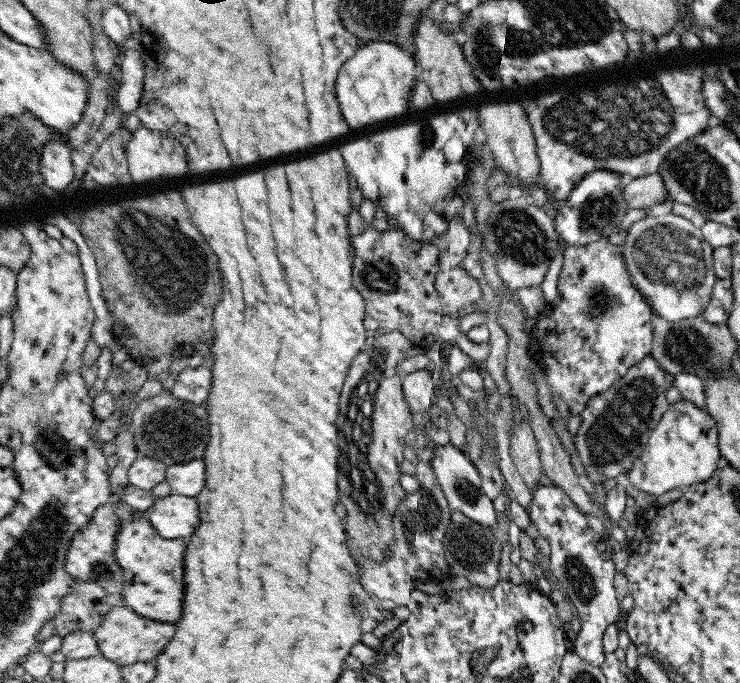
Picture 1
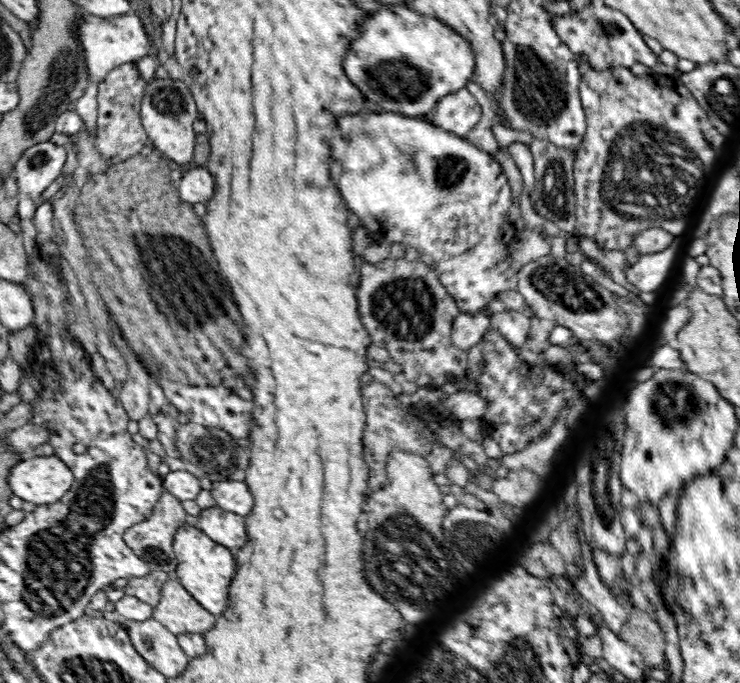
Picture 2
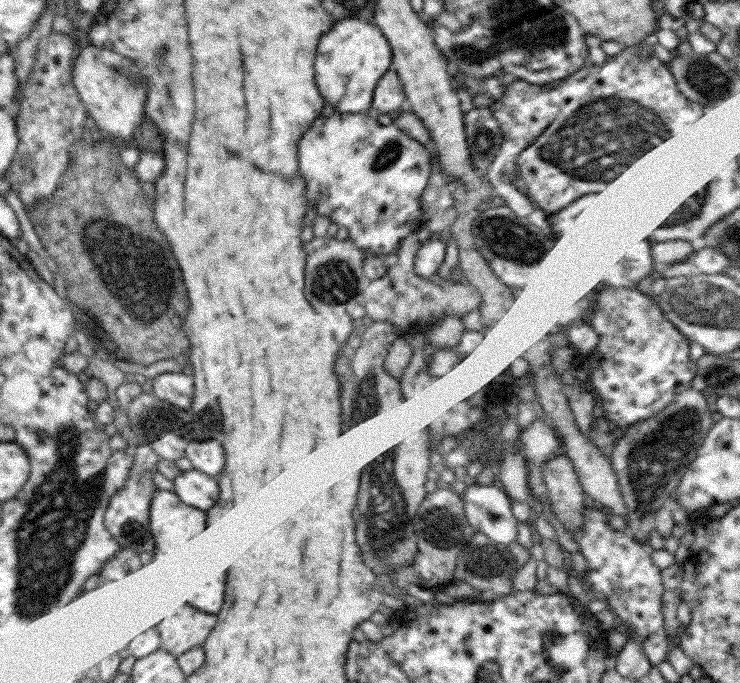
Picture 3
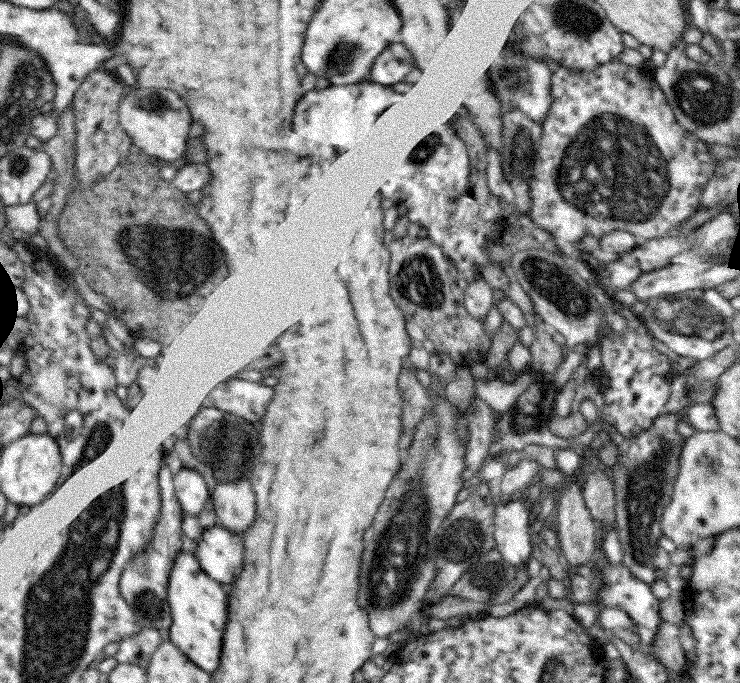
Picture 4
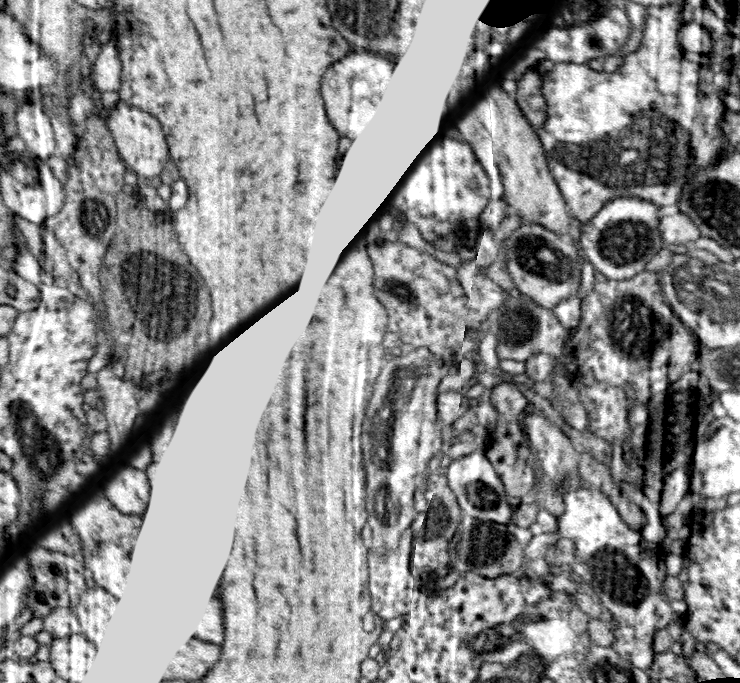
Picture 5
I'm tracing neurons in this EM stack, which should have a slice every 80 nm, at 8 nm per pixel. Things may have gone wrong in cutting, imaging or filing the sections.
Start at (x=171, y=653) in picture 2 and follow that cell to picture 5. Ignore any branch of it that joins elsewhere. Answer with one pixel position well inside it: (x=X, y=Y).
(x=78, y=660)

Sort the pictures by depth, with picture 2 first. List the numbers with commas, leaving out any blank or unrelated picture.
2, 4, 3, 1, 5

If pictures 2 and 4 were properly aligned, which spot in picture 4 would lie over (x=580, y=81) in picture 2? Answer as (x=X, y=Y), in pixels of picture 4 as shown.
(x=555, y=68)

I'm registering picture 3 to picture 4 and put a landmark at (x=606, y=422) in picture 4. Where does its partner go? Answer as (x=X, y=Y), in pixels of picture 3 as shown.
(x=604, y=407)

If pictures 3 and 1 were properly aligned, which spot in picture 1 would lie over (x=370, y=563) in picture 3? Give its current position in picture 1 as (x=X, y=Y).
(x=357, y=573)

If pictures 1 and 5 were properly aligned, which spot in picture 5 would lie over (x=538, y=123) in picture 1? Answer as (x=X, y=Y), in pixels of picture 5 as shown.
(x=556, y=159)

